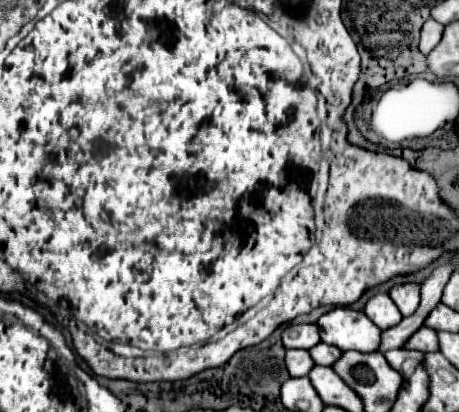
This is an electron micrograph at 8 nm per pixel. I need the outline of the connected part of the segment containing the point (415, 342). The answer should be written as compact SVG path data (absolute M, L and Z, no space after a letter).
M422 327L412 339L406 343L406 349L416 349L422 353L434 353L440 349L438 345L438 335L436 331L430 331L430 327Z

